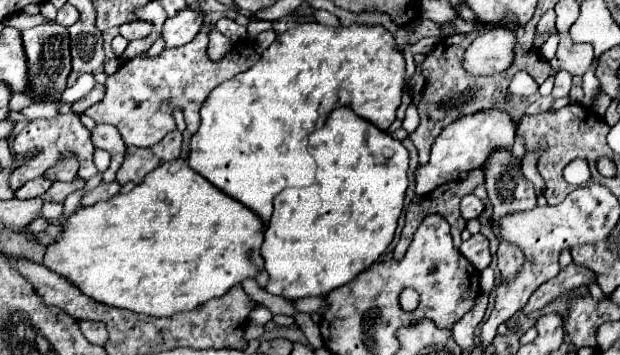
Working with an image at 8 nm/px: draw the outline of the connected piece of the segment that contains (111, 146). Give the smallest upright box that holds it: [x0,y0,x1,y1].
[91,124,125,182]

